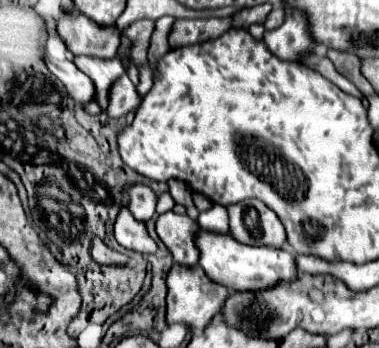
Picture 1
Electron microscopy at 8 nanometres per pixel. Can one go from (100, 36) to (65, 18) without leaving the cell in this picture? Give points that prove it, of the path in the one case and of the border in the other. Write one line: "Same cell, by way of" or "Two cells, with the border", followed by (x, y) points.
Same cell, by way of (82, 30)

